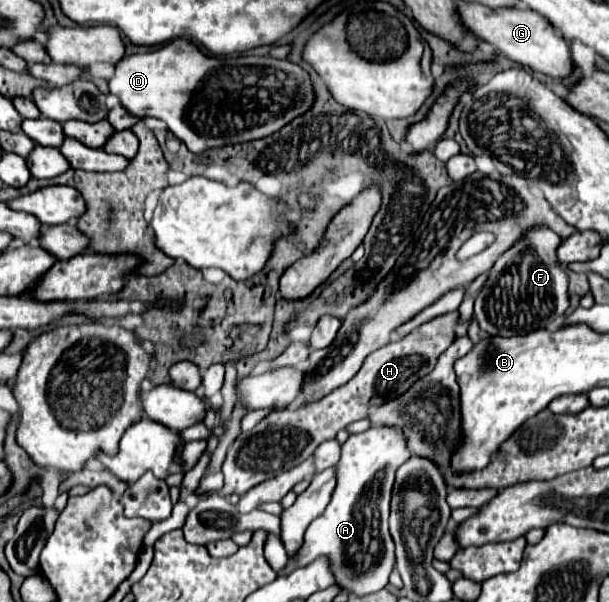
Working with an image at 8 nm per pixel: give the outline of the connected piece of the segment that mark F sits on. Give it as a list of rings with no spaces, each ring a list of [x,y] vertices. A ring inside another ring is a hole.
[[[538,227],[526,233],[522,241],[494,263],[490,279],[474,303],[474,317],[480,329],[500,337],[526,335],[536,329],[556,329],[558,321],[564,319],[564,311],[570,307],[566,267],[556,257],[560,243],[562,239],[554,231]]]

